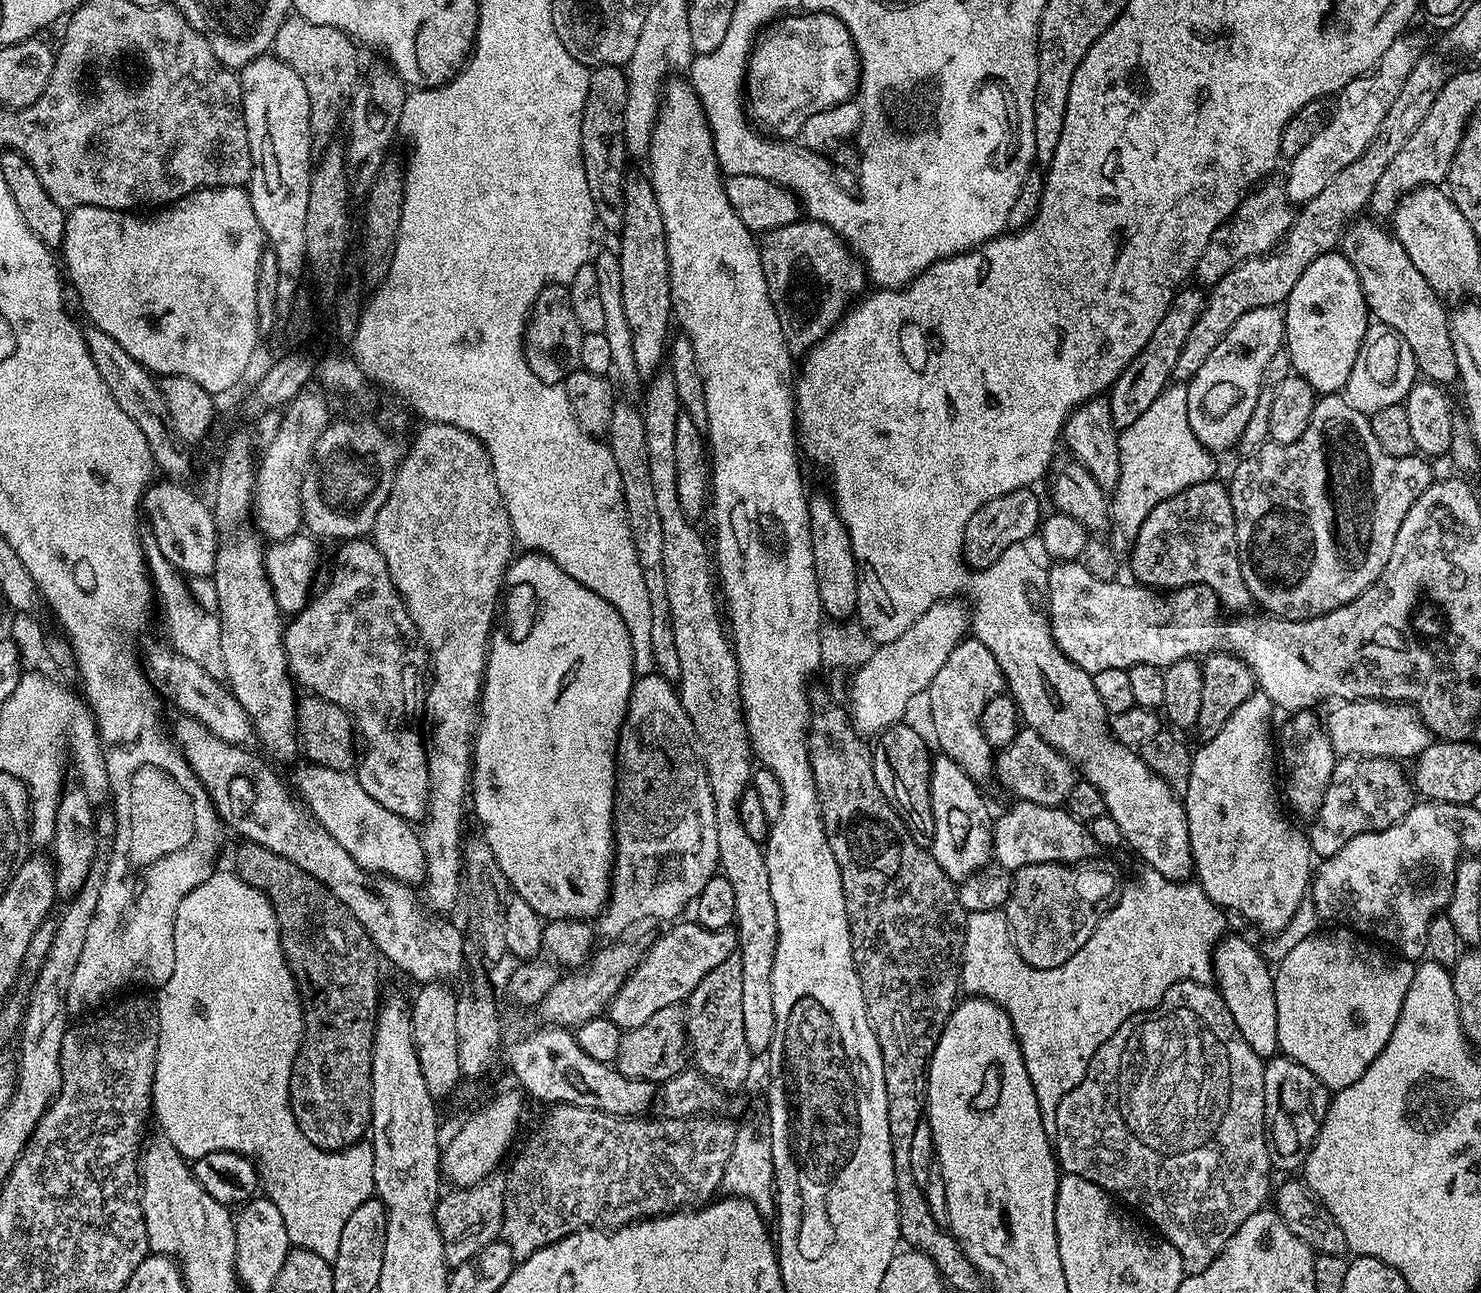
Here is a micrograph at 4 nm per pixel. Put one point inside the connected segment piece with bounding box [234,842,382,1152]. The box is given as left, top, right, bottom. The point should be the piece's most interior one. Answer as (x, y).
(335, 963)

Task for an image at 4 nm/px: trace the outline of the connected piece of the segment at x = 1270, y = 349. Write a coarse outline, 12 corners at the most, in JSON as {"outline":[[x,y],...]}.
{"outline":[[1252,308],[1187,381],[1209,452],[1240,444],[1283,311]]}

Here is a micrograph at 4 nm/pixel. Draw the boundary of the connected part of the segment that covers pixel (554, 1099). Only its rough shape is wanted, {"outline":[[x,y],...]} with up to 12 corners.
{"outline":[[555,1026],[507,1041],[519,1087],[545,1105],[643,1117],[658,1095]]}

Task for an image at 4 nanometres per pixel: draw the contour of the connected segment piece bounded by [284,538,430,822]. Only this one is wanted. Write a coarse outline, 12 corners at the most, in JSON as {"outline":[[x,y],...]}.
{"outline":[[343,541],[288,672],[364,735],[362,790],[428,814],[428,653],[386,558]]}

